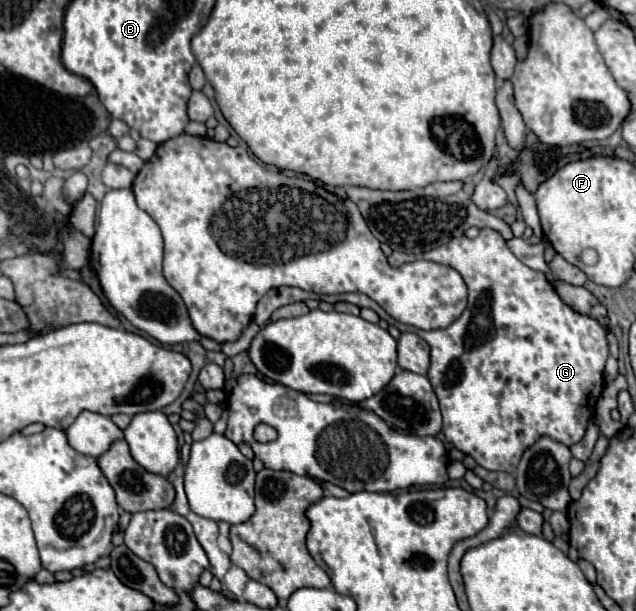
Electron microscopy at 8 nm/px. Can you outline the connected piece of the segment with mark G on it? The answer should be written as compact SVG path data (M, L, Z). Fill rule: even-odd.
M483 228L473 240L465 236L453 238L447 246L439 246L439 250L421 254L421 260L447 264L455 268L467 282L467 308L447 328L425 332L405 326L391 318L375 300L367 298L365 294L337 294L325 296L325 300L333 304L351 302L359 308L371 308L391 326L397 326L401 332L415 332L431 346L431 368L427 378L441 404L445 438L457 450L469 454L485 470L513 474L525 448L541 436L549 436L565 446L581 442L587 424L595 416L595 406L605 386L603 368L609 358L609 348L601 324L569 308L559 294L555 294L555 288L547 282L545 274L531 270L519 258L515 258L505 246L503 236L491 228Z

